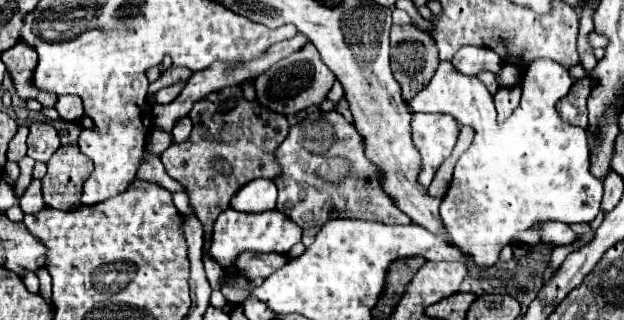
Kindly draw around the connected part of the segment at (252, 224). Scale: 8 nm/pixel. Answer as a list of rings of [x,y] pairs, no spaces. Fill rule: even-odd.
[[[228,208],[214,222],[210,252],[212,252],[212,258],[224,270],[230,272],[230,270],[234,270],[234,258],[236,258],[238,252],[252,250],[252,252],[280,252],[280,254],[286,254],[286,250],[290,250],[290,246],[298,244],[300,238],[302,238],[302,228],[277,209],[265,212],[238,212],[234,208]]]

